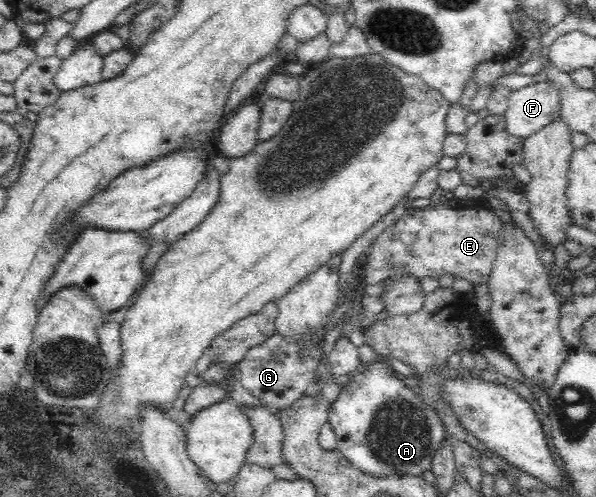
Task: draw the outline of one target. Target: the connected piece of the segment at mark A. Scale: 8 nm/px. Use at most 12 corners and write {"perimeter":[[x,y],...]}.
{"perimeter":[[386,361],[333,399],[337,452],[375,477],[432,469],[441,418]]}

